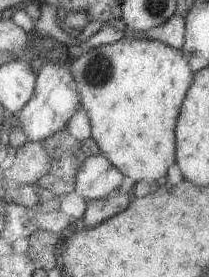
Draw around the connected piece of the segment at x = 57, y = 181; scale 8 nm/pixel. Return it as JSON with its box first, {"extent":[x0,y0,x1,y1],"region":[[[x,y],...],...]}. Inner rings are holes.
{"extent":[35,130,86,197],"region":[[[65,130],[42,139],[41,143],[50,157],[51,169],[35,184],[59,197],[71,193],[76,188],[78,169],[86,158],[80,142]]]}

